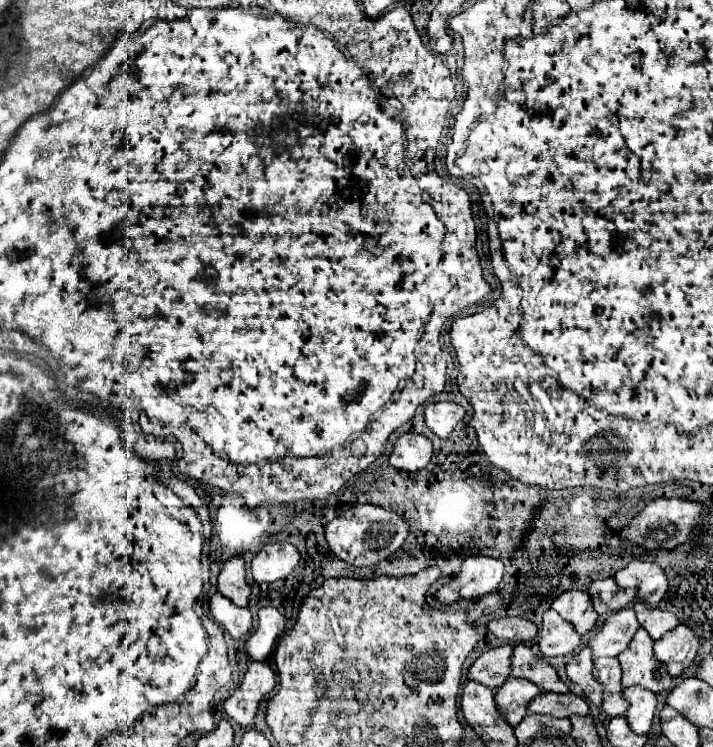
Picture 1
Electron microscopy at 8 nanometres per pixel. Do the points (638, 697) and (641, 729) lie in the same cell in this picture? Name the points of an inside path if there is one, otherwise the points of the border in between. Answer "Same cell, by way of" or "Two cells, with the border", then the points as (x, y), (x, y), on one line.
Same cell, by way of (643, 713)

